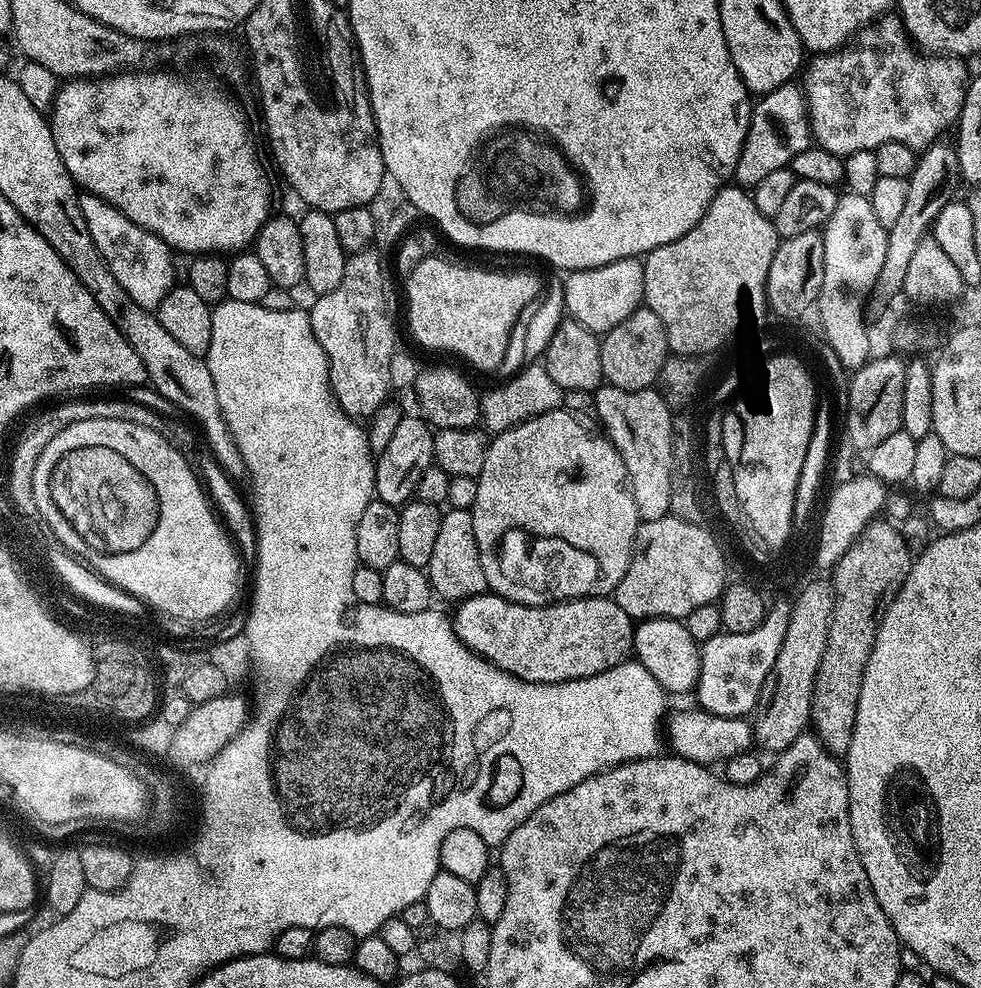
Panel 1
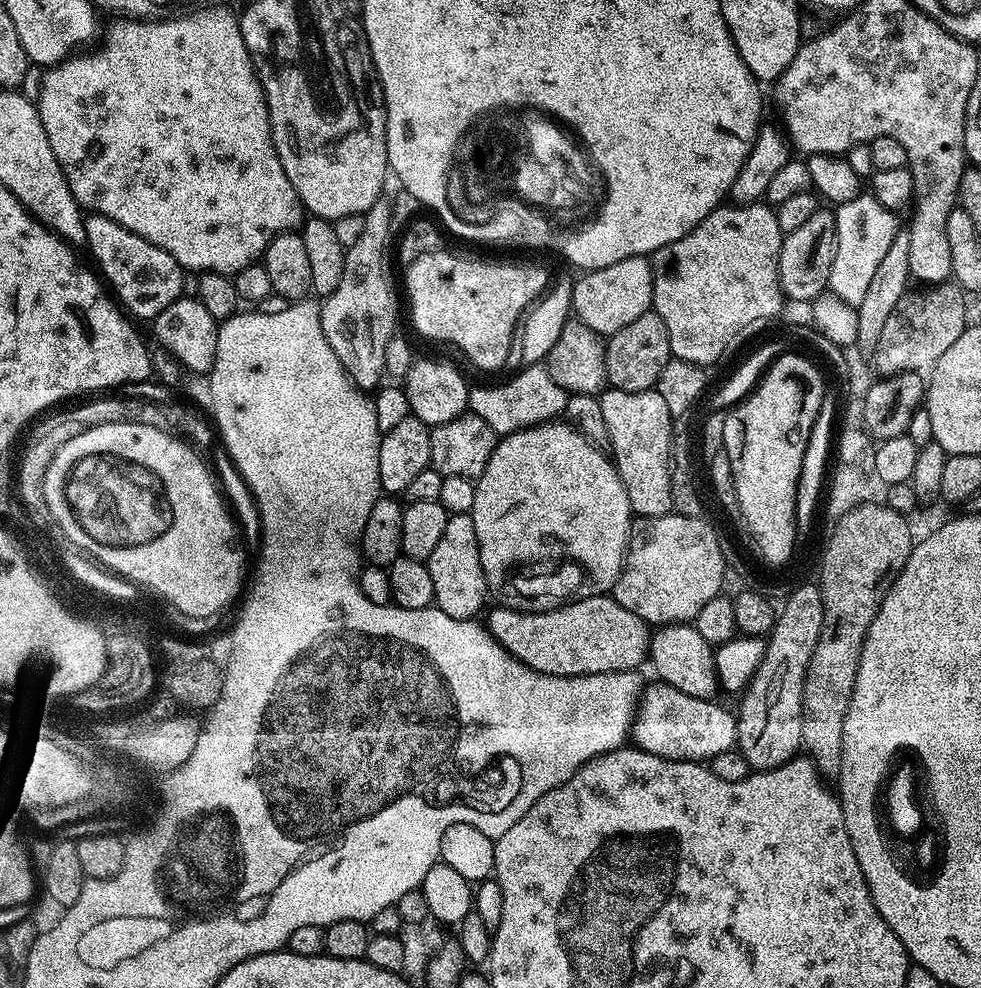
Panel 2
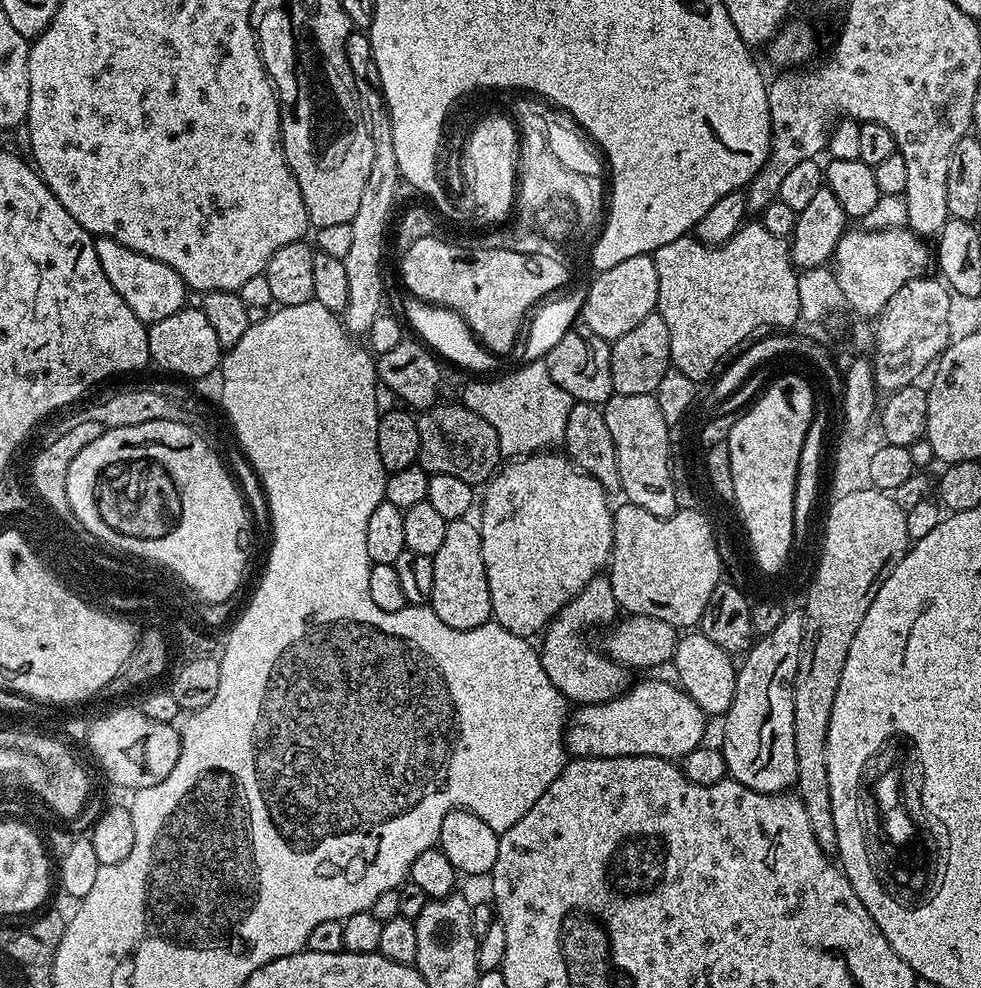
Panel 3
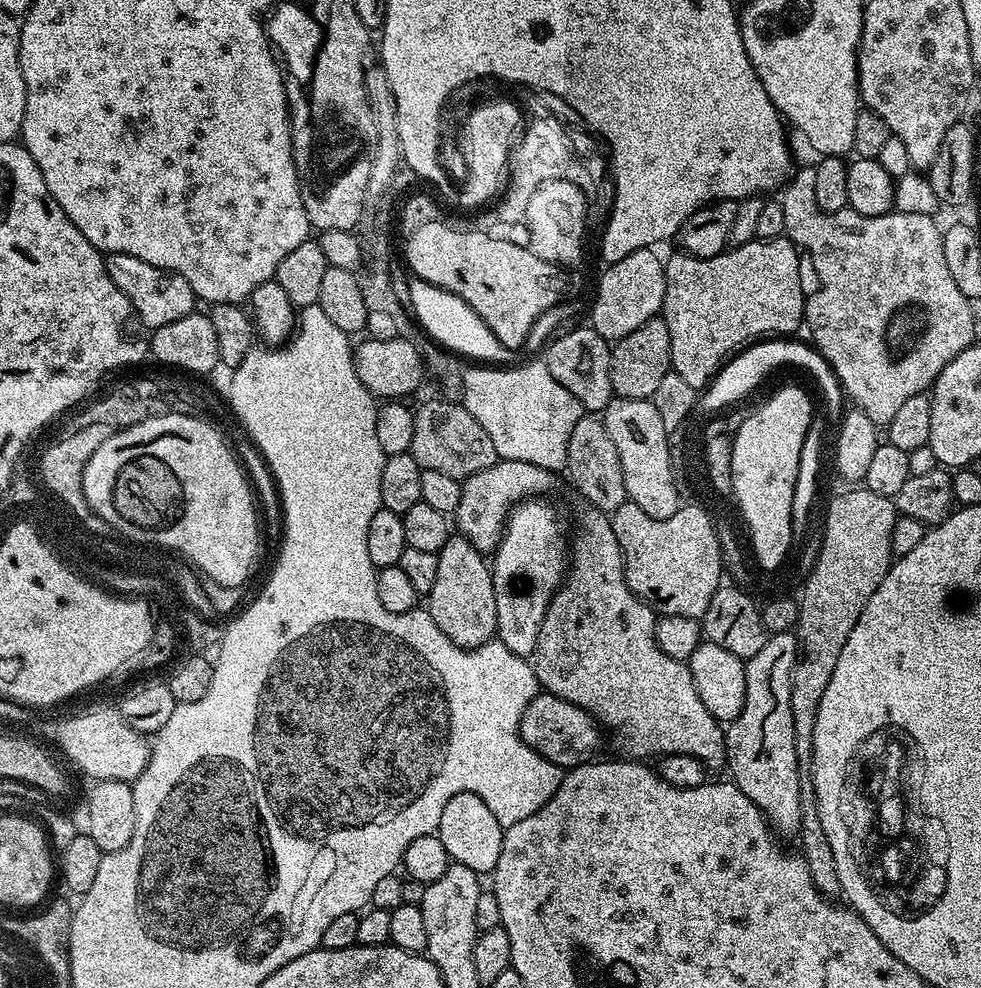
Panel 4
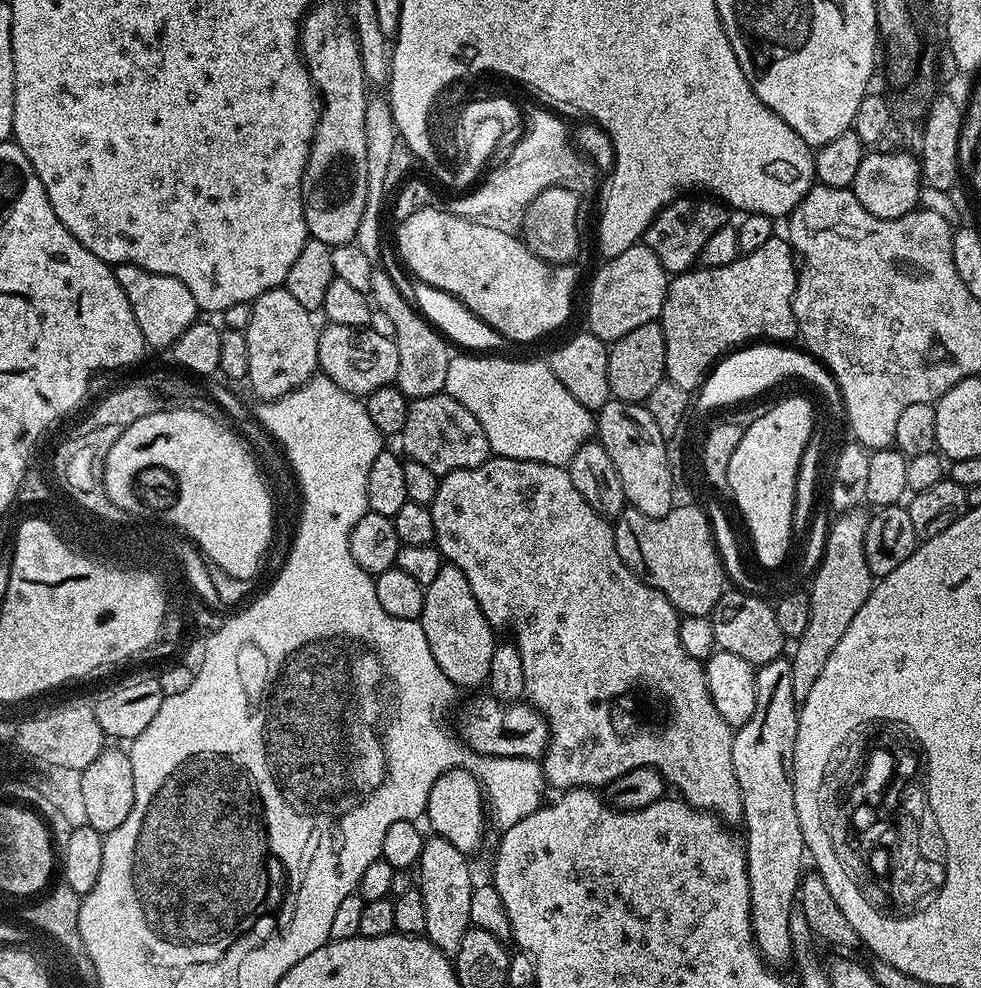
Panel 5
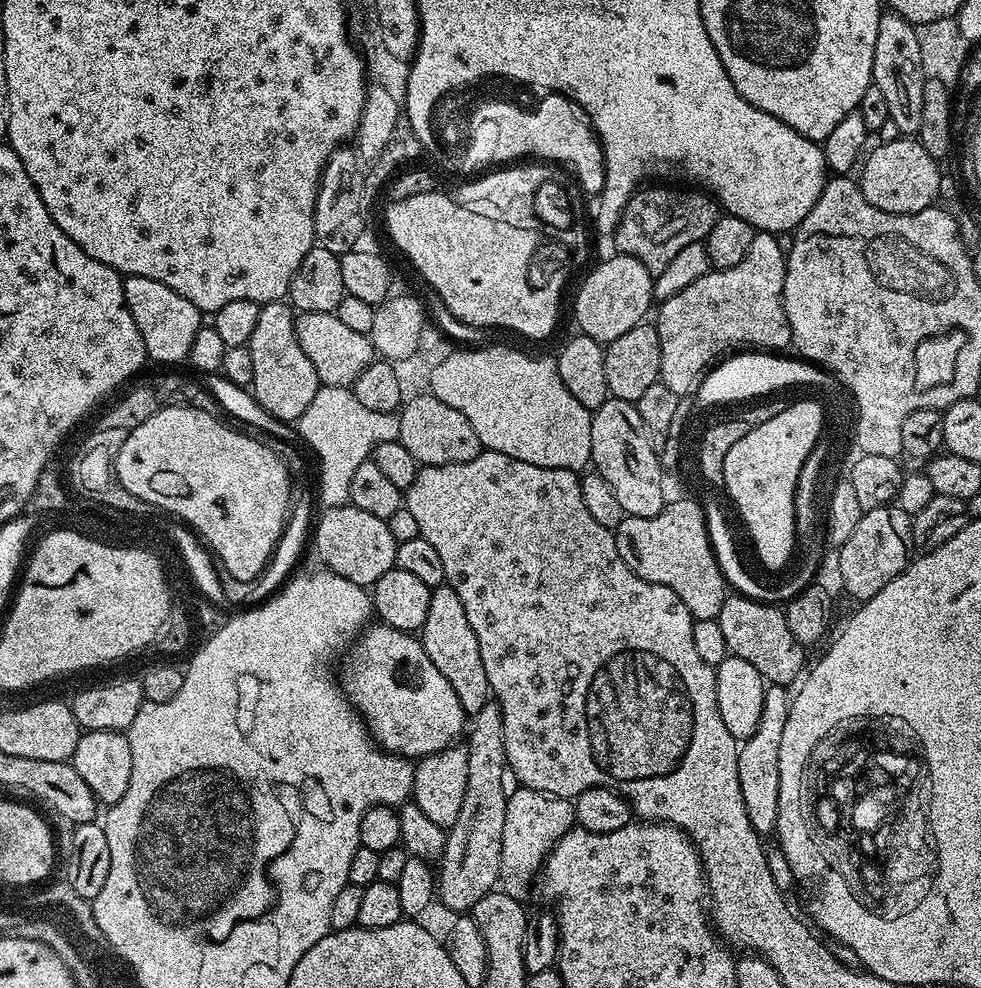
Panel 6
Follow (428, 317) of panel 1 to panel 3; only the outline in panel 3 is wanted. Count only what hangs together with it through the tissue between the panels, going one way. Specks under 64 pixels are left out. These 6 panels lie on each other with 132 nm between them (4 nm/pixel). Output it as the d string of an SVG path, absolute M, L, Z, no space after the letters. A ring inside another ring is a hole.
M434 237L421 238L402 252L400 276L404 279L405 286L409 288L407 291L411 295L426 303L456 311L468 323L470 330L484 348L496 357L507 357L514 342L521 336L533 309L545 298L559 293L564 288L562 286L568 280L569 265L558 261L557 258L534 253L516 253L504 246L463 248L462 245L460 242L439 240Z

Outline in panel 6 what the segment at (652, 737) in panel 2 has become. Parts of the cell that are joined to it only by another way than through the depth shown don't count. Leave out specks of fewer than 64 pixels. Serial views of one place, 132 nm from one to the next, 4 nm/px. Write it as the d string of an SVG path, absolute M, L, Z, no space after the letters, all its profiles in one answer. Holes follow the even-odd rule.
M372 622L352 641L352 660L343 661L339 683L353 708L360 713L373 740L385 752L395 752L405 758L423 758L443 748L453 747L465 735L466 714L454 694L450 682L438 674L438 666L430 662L424 645L413 633L391 628L383 622Z

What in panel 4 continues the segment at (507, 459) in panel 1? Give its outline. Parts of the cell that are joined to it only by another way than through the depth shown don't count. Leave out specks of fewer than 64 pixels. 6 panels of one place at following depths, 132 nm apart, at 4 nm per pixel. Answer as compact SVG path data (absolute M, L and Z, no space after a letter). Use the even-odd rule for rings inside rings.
M525 498L513 508L512 513L508 515L508 521L504 524L504 533L500 535L500 544L490 560L496 607L496 636L504 643L506 650L525 658L531 657L536 651L544 615L548 612L553 594L564 583L566 561L570 556L560 512L546 501L544 498Z

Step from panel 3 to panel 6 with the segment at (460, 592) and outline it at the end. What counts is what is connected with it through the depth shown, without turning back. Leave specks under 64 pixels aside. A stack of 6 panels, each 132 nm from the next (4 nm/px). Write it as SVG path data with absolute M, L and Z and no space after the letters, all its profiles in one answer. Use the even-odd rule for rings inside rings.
M446 582L432 589L430 610L418 639L424 645L430 662L438 666L438 674L442 674L442 678L450 682L454 694L458 694L458 702L465 714L476 716L482 706L490 703L486 669L482 667L482 650L478 650L478 638L474 638L474 630L470 630L470 622L466 619L466 610L458 594Z

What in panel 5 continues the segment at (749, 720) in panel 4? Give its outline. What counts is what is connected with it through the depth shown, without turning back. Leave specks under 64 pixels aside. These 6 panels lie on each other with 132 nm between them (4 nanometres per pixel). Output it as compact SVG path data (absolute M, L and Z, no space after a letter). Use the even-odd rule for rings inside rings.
M781 658L770 662L769 664L761 664L756 669L756 701L754 702L754 715L750 718L750 722L746 722L746 726L735 729L732 738L732 757L734 758L734 774L738 778L738 790L742 794L742 810L744 811L744 818L742 821L742 828L745 828L744 836L742 835L742 840L744 843L744 857L748 860L748 885L750 886L750 906L752 907L752 940L756 944L756 948L760 952L760 957L764 959L773 969L780 970L783 969L783 964L788 964L792 960L792 932L788 929L788 923L792 920L792 908L794 912L794 905L798 900L798 893L800 890L800 878L802 873L805 871L806 865L804 865L804 860L806 864L806 849L804 846L804 839L802 838L802 828L798 826L798 812L794 806L794 786L792 785L792 759L794 758L794 738L796 737L796 717L798 715L798 702L794 698L794 689L792 684L792 679L790 679L790 670L792 669L791 659Z

